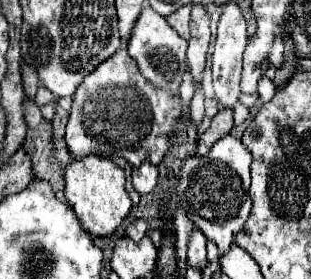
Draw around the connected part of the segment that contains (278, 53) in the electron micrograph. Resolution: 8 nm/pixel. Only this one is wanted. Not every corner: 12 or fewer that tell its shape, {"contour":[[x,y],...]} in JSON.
{"contour":[[274,41],[270,51],[270,63],[282,67],[284,41]]}

